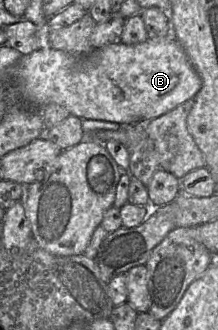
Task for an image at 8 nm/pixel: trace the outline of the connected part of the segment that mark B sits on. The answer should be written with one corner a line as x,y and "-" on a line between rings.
172,34
148,38
142,43
133,45
122,42
109,44
79,56
45,45
28,55
23,55
16,70
20,79
21,96
27,103
35,107
54,103
66,108
70,114
82,120
109,121
121,126
157,118
185,101
193,99
202,86
201,78

